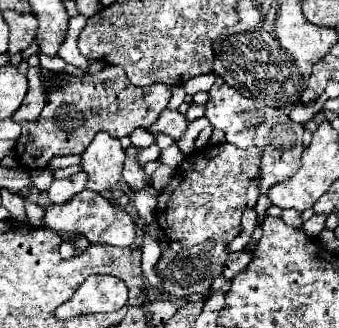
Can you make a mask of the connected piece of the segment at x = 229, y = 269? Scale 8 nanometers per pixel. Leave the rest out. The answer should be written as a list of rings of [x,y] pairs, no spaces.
[[[241,251],[241,253],[231,253],[229,257],[227,257],[227,261],[223,263],[223,275],[227,277],[227,279],[233,279],[237,273],[241,273],[245,267],[247,267],[247,263],[251,261],[251,253],[247,253],[247,251]]]

